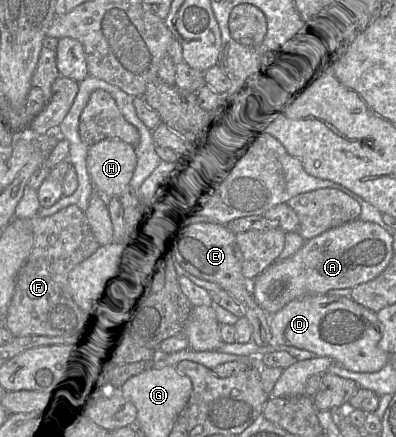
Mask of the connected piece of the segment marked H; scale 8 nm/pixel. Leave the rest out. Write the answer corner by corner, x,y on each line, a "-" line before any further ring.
105,139
89,147
86,160
93,190
101,196
108,207
111,198
119,198
130,186
137,164
135,148
119,139

